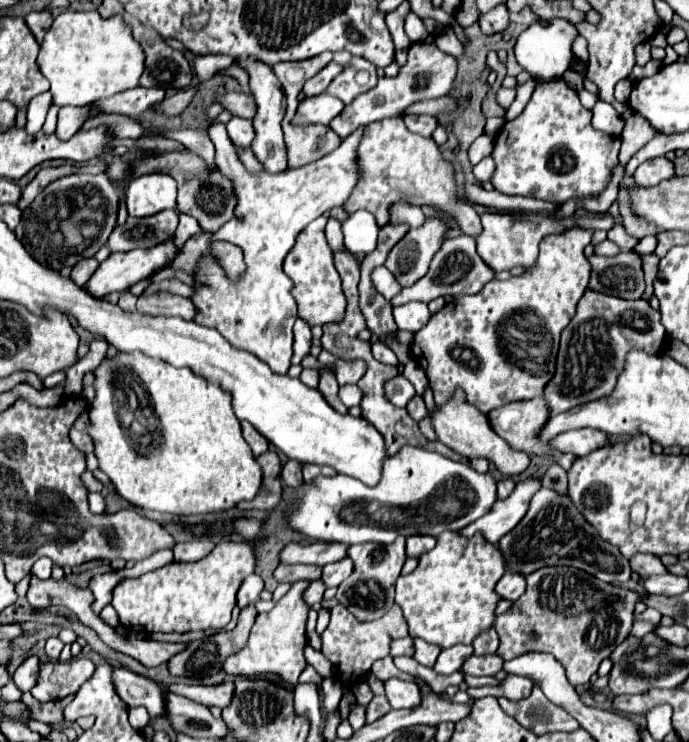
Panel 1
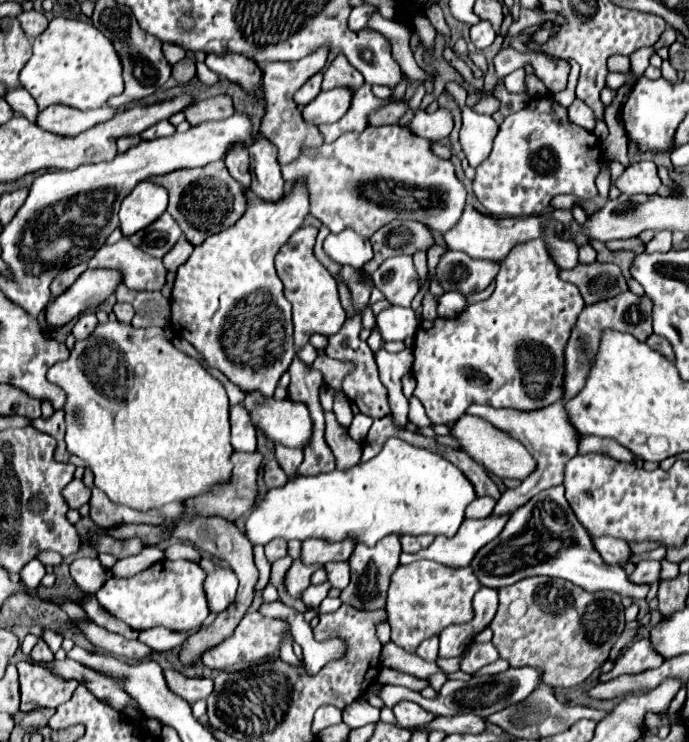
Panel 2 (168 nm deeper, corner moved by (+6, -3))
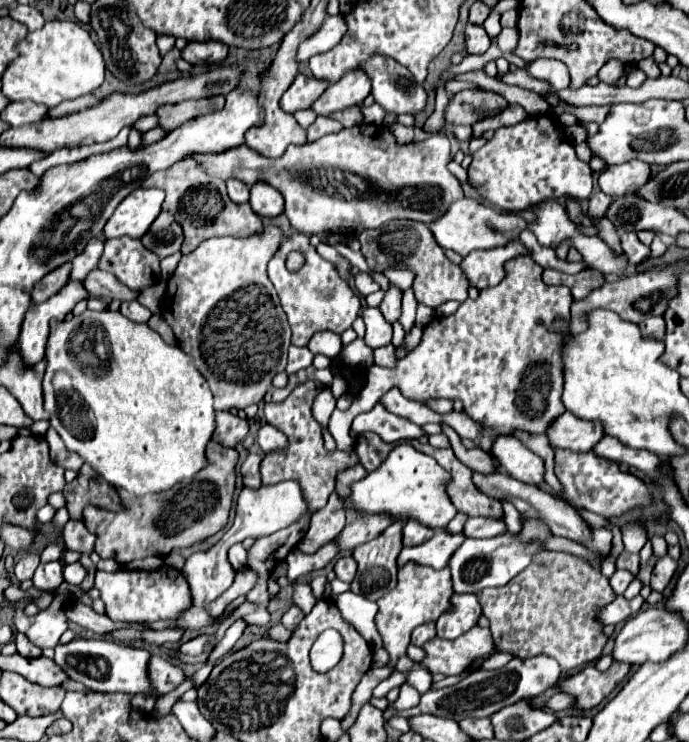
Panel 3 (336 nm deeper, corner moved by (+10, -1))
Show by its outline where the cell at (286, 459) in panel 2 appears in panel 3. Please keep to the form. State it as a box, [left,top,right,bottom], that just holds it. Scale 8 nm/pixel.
[258,423,284,453]

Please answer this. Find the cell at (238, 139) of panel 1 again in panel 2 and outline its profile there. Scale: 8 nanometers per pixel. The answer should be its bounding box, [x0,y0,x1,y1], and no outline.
[224,143,250,187]

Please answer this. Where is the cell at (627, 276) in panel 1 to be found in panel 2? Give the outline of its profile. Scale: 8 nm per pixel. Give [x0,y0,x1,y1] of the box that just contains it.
[560,261,628,305]

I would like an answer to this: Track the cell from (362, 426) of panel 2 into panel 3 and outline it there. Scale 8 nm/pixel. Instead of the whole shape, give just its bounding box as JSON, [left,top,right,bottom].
[352,403,428,443]

